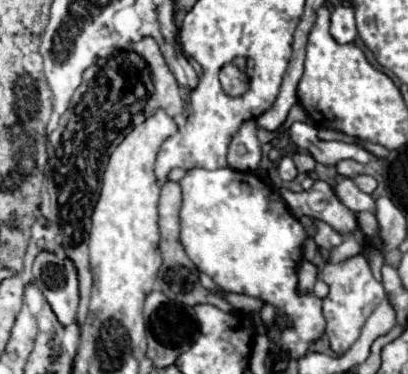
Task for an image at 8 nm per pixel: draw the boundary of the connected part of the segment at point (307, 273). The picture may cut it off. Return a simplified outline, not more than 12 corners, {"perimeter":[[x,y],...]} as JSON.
{"perimeter":[[304,261],[298,269],[298,287],[310,293],[316,283],[318,267]]}

